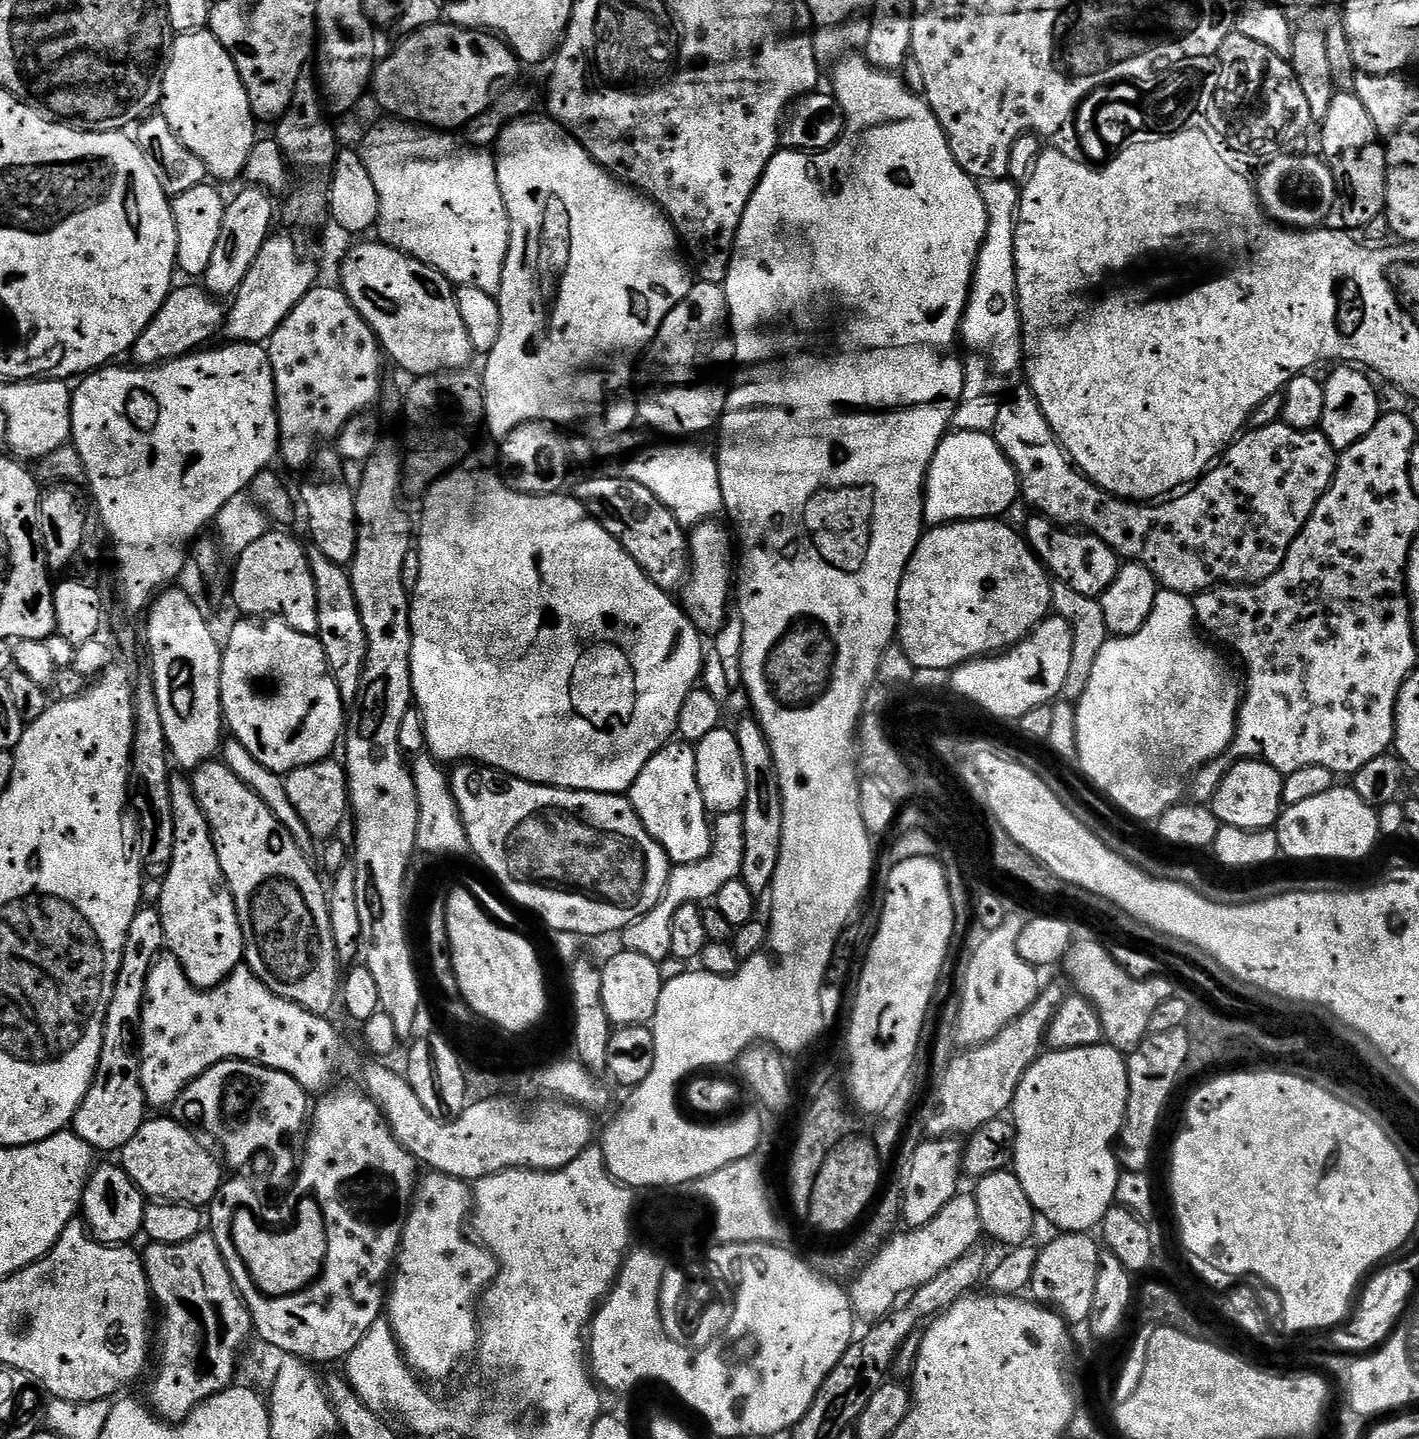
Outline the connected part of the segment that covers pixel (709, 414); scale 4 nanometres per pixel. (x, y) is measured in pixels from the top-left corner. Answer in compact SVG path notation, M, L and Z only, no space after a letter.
M703 282L693 283L690 294L686 294L686 298L682 298L682 302L678 302L678 306L674 306L674 310L670 310L670 314L662 322L662 326L658 330L655 340L652 341L647 349L646 355L642 360L642 368L644 364L644 389L638 392L638 416L641 421L645 420L650 427L656 432L665 432L668 438L696 438L699 432L708 432L717 427L720 423L720 417L724 415L724 407L728 401L730 391L729 385L724 385L724 371L728 368L728 363L733 363L736 355L736 346L732 342L732 334L730 331L730 317L728 314L728 299L724 293L723 287L719 284L706 284Z

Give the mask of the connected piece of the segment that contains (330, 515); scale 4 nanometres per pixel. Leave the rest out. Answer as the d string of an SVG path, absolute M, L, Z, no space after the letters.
M332 446L321 447L317 452L315 460L312 461L307 469L308 477L304 480L300 492L298 488L298 500L302 505L302 516L308 519L308 528L312 531L312 540L315 551L326 554L330 562L341 566L351 565L356 551L358 550L358 526L356 525L356 493L354 491L353 481L348 481L349 469L346 462L340 457L339 451Z

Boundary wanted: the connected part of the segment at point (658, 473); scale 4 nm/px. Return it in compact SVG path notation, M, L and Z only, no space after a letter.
M633 434L617 439L616 453L612 456L611 471L623 480L638 482L638 486L646 486L666 510L678 518L678 522L686 530L697 524L703 524L719 517L724 512L722 486L718 478L716 457L710 451L699 448L696 442L664 442L668 444L652 444L649 448L636 448L640 440Z

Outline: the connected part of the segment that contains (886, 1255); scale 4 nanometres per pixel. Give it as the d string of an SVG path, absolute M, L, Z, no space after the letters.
M956 1195L935 1218L926 1222L926 1226L902 1232L881 1244L880 1251L861 1267L851 1281L852 1310L857 1321L875 1322L884 1319L897 1307L896 1299L903 1292L911 1294L930 1282L930 1278L938 1278L938 1274L946 1270L950 1262L958 1262L958 1258L979 1245L976 1243L982 1240L982 1229L975 1195Z

